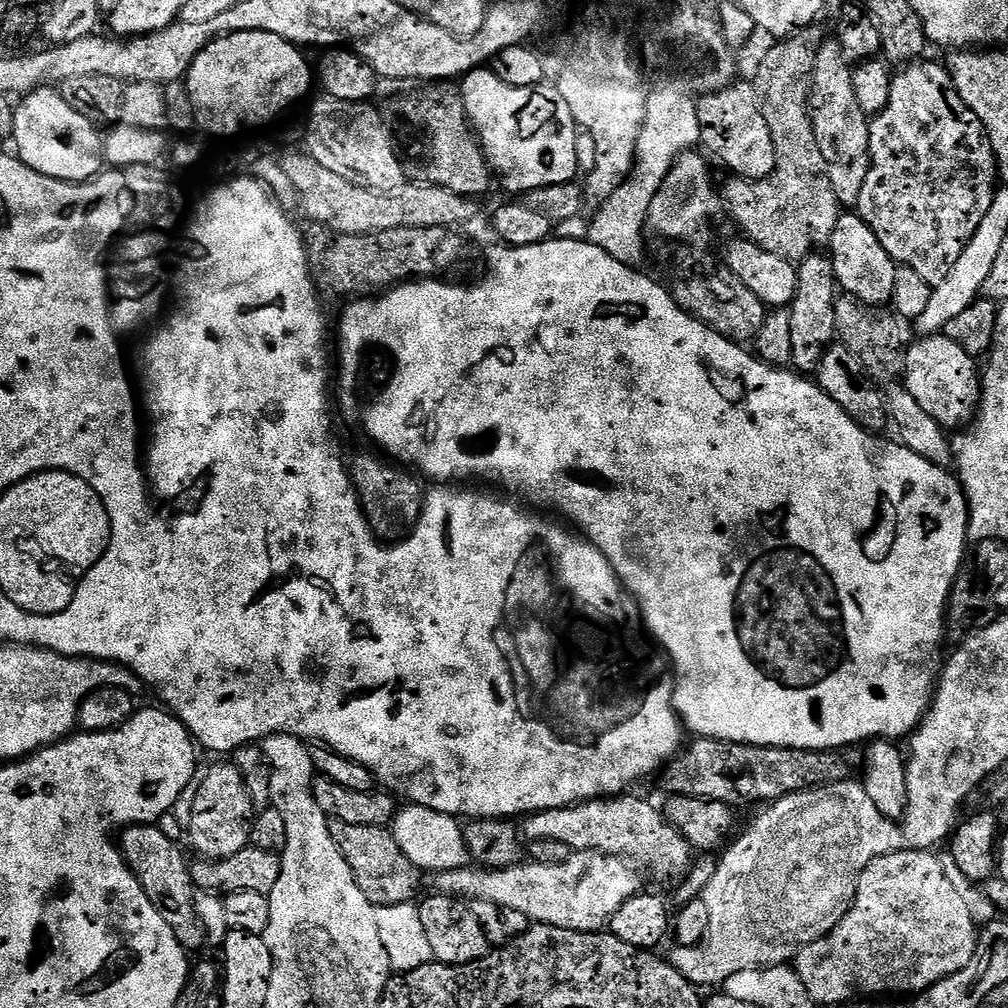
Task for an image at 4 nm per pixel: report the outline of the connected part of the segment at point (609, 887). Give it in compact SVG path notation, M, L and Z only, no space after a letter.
M572 852L569 857L561 864L521 862L512 868L489 870L469 866L438 872L434 876L435 891L468 902L498 902L500 906L510 906L510 910L526 914L529 922L562 926L579 932L599 932L611 921L618 906L637 895L642 885L632 873L633 865L621 857L608 856L604 852Z

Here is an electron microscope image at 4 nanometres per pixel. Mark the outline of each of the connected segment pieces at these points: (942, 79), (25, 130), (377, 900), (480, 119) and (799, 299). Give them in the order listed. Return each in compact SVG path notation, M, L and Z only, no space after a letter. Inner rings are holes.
M913 62L893 75L886 110L871 117L870 170L855 211L874 230L882 250L899 267L914 270L935 286L954 270L962 250L970 246L974 230L986 218L986 210L990 210L998 191L998 169L990 138L982 122L978 122L978 114L962 102L962 94L958 94L947 67L943 63L924 63Z
M55 87L34 89L15 105L16 121L12 136L16 140L15 155L26 166L38 170L55 180L69 180L81 184L99 176L105 167L104 141L96 125L92 124L78 110L70 110Z
M329 820L328 829L338 842L338 850L342 850L342 858L350 866L354 878L358 882L358 890L366 894L366 898L376 908L386 906L398 906L404 904L404 898L411 898L415 901L417 897L410 892L410 870L415 870L414 862L402 854L402 846L392 837L388 828L378 826L350 826L350 822L341 820ZM400 882L408 882L408 894L400 898Z
M488 66L474 69L463 77L459 85L460 95L464 98L464 108L468 111L469 121L480 141L480 147L484 150L488 167L498 177L499 183L500 180L504 183L508 192L523 194L542 186L566 184L577 179L576 120L570 114L570 106L566 106L566 98L562 98L559 87L548 87L547 83L538 84L534 88L510 86L493 74Z
M817 250L799 261L796 270L796 297L787 309L790 314L791 367L800 374L812 374L820 367L825 352L837 339L836 297L838 285L831 255Z

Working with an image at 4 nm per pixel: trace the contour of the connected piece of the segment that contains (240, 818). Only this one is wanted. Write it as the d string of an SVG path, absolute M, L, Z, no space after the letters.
M231 762L225 764L216 764L204 777L199 777L198 783L194 788L192 796L192 813L186 825L186 840L192 843L192 848L197 853L197 857L205 860L221 860L222 858L230 858L230 854L238 854L238 850L249 847L250 833L252 831L252 817L254 809L252 807L252 799L244 785L242 774L236 765Z

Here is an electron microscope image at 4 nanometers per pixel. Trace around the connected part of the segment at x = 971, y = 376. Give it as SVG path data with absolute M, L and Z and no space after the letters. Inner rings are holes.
M942 334L916 338L907 345L904 354L902 384L910 394L914 394L914 402L918 402L918 406L922 406L922 410L926 410L926 414L930 414L930 418L937 420L941 428L945 430L960 428L968 419L971 421L977 415L980 407L982 372L979 367L976 369L976 364L977 361L973 356L966 354L966 350L962 350L962 346L958 346L958 342L950 342L950 338L946 338Z

